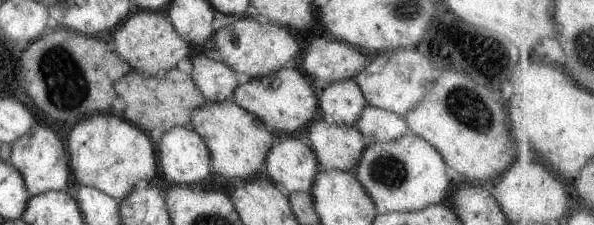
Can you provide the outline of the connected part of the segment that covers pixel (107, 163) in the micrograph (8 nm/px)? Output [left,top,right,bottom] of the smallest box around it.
[65,111,158,201]

